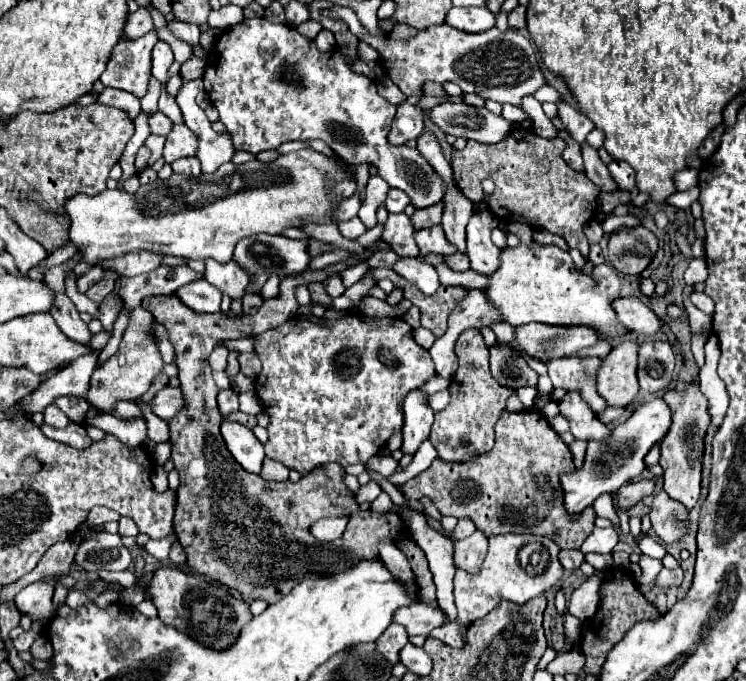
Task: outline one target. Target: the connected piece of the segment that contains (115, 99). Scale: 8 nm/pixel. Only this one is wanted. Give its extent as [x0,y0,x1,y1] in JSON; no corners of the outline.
[97,88,141,120]

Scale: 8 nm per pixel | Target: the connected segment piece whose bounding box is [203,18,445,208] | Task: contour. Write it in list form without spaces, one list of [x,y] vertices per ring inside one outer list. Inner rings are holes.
[[[251,18],[223,30],[219,40],[215,40],[213,48],[209,50],[203,78],[209,100],[217,108],[219,120],[225,124],[235,150],[259,154],[263,150],[279,148],[289,140],[317,138],[327,142],[327,146],[349,164],[373,164],[379,168],[379,176],[391,188],[403,190],[415,208],[433,206],[445,196],[445,182],[433,172],[429,162],[421,158],[421,152],[417,152],[415,146],[389,144],[387,134],[397,110],[377,94],[375,82],[363,74],[351,72],[347,58],[339,50],[319,52],[313,40],[301,36],[295,26],[273,24],[265,18]]]

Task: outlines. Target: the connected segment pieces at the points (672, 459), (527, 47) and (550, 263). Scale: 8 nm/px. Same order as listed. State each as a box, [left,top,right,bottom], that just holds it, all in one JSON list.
[[659,380,711,510],[329,6,549,108],[489,244,629,338]]

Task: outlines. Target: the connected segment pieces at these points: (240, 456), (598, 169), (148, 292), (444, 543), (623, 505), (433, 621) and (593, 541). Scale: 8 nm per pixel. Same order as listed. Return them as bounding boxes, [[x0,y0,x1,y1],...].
[[221,420,265,474],[581,142,617,192],[115,266,197,310],[399,508,457,622],[613,480,655,512],[395,602,445,636],[580,528,619,554]]

